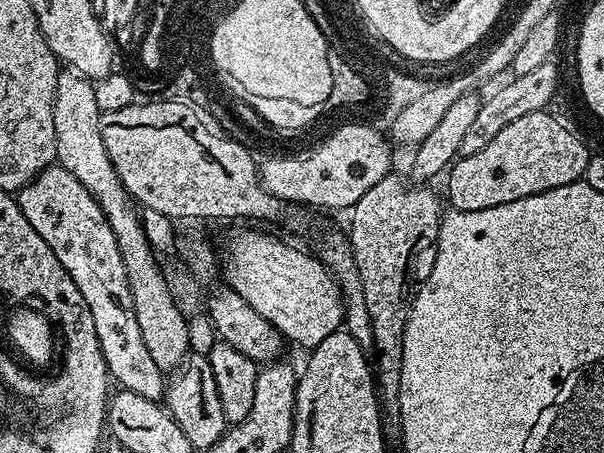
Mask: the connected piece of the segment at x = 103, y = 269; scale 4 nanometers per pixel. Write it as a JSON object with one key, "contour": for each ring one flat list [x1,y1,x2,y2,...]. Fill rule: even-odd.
{"contour":[[54,163,48,169,44,169,33,181,28,181,16,194,16,199,27,223,31,223,31,227,39,231,43,243,47,243,47,247,55,251,55,259,63,263,75,287,79,287,79,295,83,295,83,299,87,302,87,311,91,311,91,323,95,327,95,335,99,339,99,347,103,351,103,359,109,369,110,378,116,384,118,381,121,389,135,391,135,395,143,395,143,399,160,402,165,396,167,377,159,367,159,363,155,363,151,351,147,351,147,343,143,343,143,331,139,331,139,319,135,319,135,303,127,279,127,267,123,267,123,255,119,255,119,243,115,243,115,231,111,231,91,191,87,191,87,187,83,187,83,183,79,183,79,179,71,175,71,171]]}

